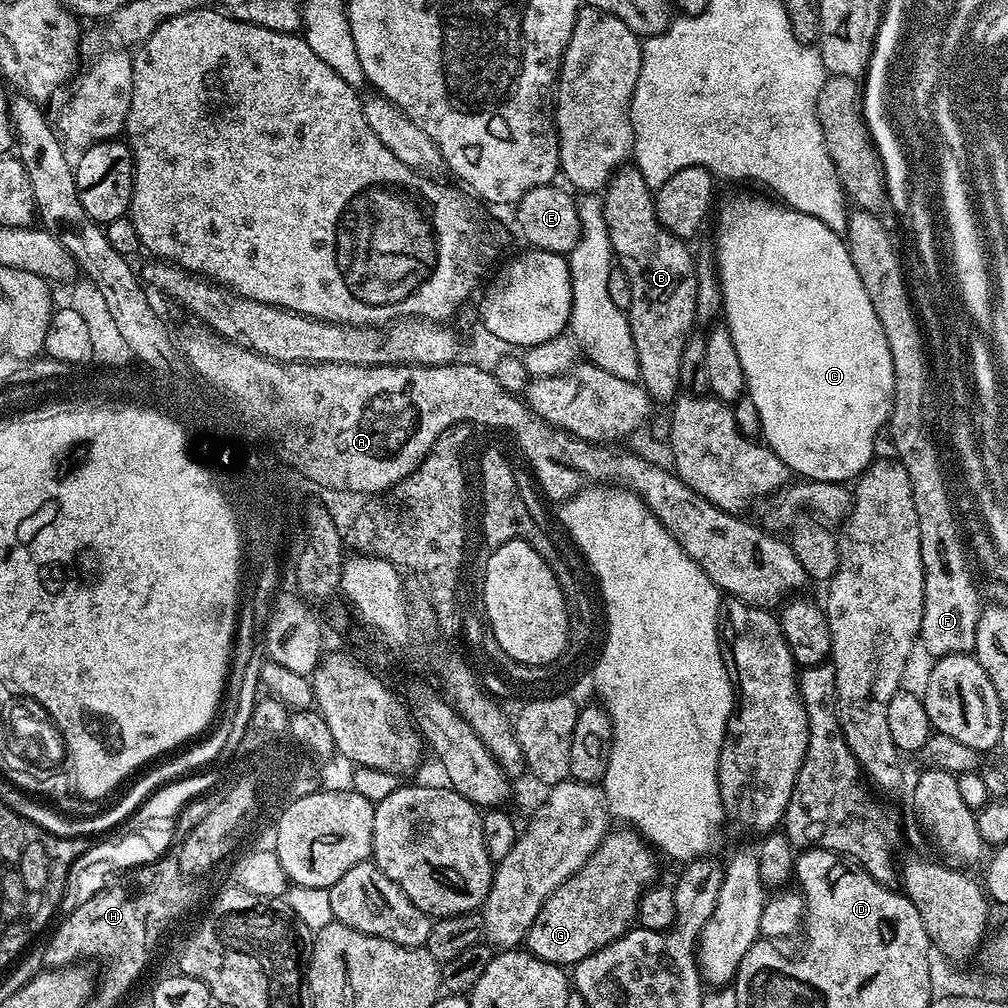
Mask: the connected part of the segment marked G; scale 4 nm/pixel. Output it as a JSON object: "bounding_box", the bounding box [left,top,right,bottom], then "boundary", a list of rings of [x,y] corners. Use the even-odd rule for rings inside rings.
{"bounding_box":[523,870,636,966],"boundary":[[[588,870],[582,876],[578,874],[578,878],[582,878],[578,882],[572,882],[572,877],[566,878],[546,898],[545,904],[538,911],[538,916],[523,941],[527,951],[533,956],[551,964],[575,966],[579,960],[602,950],[633,927],[636,911],[630,904],[634,898],[632,896],[634,888],[626,888],[630,884],[618,884],[618,882],[614,884],[610,882],[610,886],[606,886],[604,882],[600,884],[596,882],[594,884],[596,890],[592,892],[592,874],[590,876],[588,874],[590,874]]]}

